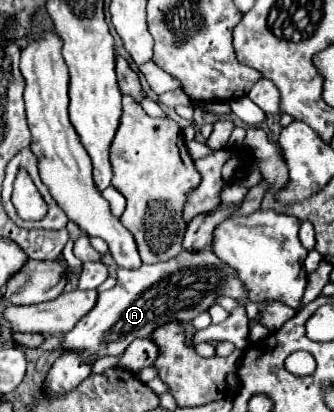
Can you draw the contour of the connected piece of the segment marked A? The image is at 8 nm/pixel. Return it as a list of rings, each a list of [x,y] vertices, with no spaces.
[[[211,247],[203,249],[203,253],[181,251],[171,261],[141,265],[137,271],[117,269],[117,285],[99,293],[91,313],[81,317],[79,323],[65,333],[61,345],[65,349],[91,353],[93,357],[121,355],[133,339],[151,335],[165,323],[193,321],[199,313],[205,313],[211,305],[215,305],[219,295],[245,301],[245,305],[251,303],[235,269],[223,265],[223,261],[211,253]]]

